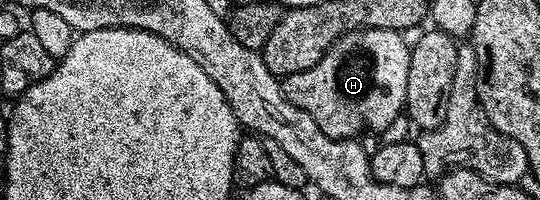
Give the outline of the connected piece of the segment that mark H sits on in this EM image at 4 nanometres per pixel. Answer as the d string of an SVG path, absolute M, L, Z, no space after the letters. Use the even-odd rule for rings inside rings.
M364 27L356 31L350 31L338 39L312 69L304 69L295 75L285 76L281 80L282 92L286 99L292 101L328 137L333 139L354 139L367 127L370 131L386 131L398 115L403 114L406 106L406 90L408 89L408 69L410 68L411 44L405 43L403 36L396 31L380 29L379 27Z

